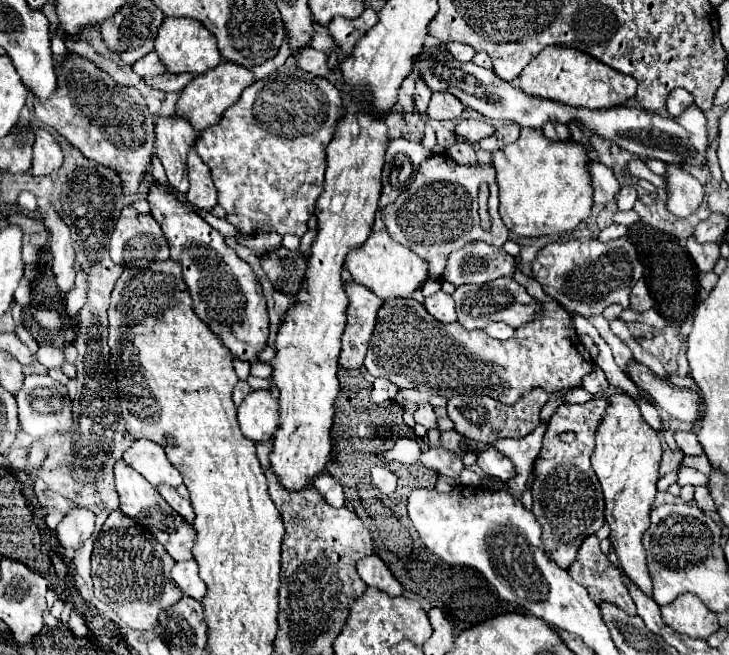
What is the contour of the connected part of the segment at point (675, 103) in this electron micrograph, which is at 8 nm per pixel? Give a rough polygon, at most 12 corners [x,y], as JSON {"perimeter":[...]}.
{"perimeter":[[682,88],[670,92],[666,110],[678,116],[694,100]]}

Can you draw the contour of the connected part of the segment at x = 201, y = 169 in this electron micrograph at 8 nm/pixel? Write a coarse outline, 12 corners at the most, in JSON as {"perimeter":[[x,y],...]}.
{"perimeter":[[194,148],[188,154],[186,200],[202,212],[216,206],[216,188]]}

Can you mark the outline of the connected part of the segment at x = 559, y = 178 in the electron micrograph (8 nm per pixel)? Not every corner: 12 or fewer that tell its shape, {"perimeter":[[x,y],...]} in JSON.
{"perimeter":[[540,130],[494,152],[500,218],[522,238],[590,218],[586,150]]}

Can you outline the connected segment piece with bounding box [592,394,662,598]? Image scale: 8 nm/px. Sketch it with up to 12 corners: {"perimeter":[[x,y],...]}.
{"perimeter":[[612,396],[592,468],[622,572],[652,598],[642,536],[662,446]]}

